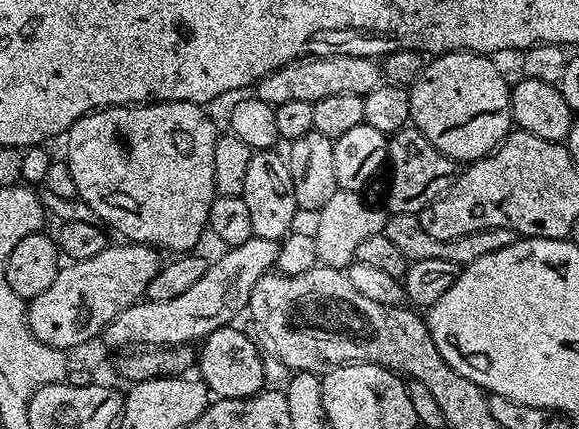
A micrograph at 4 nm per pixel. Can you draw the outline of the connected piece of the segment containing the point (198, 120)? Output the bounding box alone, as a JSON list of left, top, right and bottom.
[67,101,219,255]

